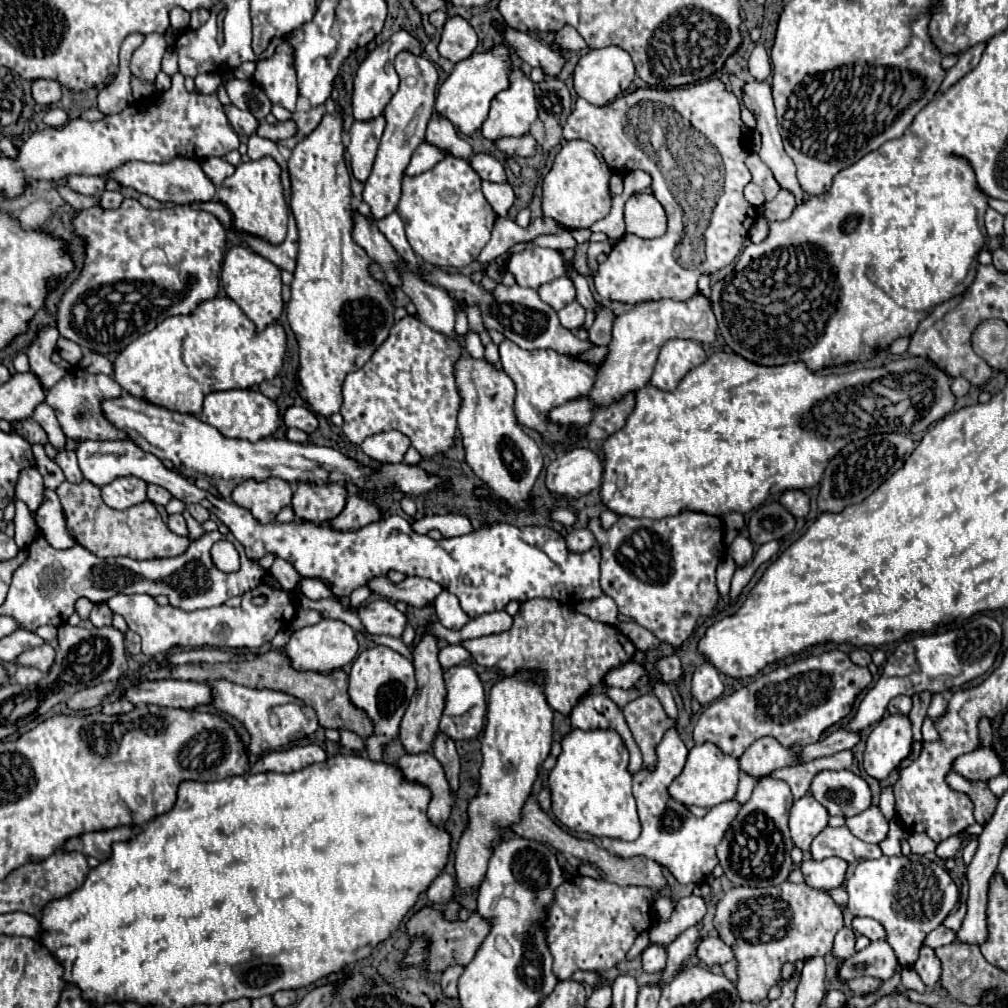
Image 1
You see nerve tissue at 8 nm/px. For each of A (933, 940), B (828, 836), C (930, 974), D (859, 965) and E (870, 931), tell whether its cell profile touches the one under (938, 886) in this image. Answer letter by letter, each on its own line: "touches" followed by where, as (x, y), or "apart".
A: touches (930, 932)
B: touches (870, 859)
C: touches (918, 955)
D: touches (893, 950)
E: touches (875, 920)

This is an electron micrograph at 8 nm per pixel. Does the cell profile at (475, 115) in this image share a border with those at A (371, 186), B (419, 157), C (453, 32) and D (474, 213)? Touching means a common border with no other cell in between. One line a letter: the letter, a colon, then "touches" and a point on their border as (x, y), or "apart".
A: touches (434, 98)
B: apart
C: touches (465, 58)
D: apart

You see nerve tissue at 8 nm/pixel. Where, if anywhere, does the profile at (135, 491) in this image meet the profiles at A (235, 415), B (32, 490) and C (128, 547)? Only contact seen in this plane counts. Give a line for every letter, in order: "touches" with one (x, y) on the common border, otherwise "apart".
A: apart
B: apart
C: touches (115, 508)

